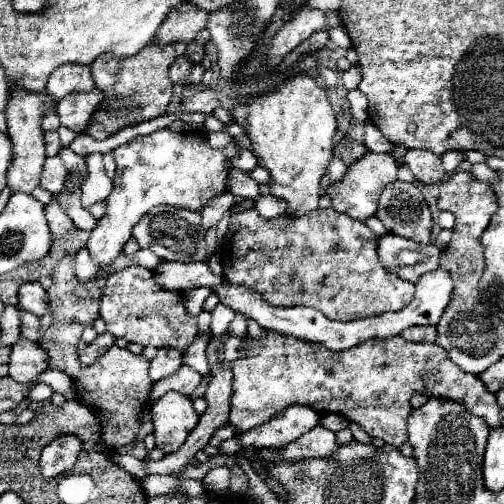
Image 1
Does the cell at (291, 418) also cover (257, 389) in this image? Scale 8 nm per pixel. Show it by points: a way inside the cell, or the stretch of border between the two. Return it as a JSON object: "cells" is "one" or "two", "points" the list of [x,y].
{"cells":"two","points":[[258,426],[272,420],[273,416],[280,415],[281,412],[285,411],[285,408],[293,404],[310,406],[318,411],[318,413]]}

